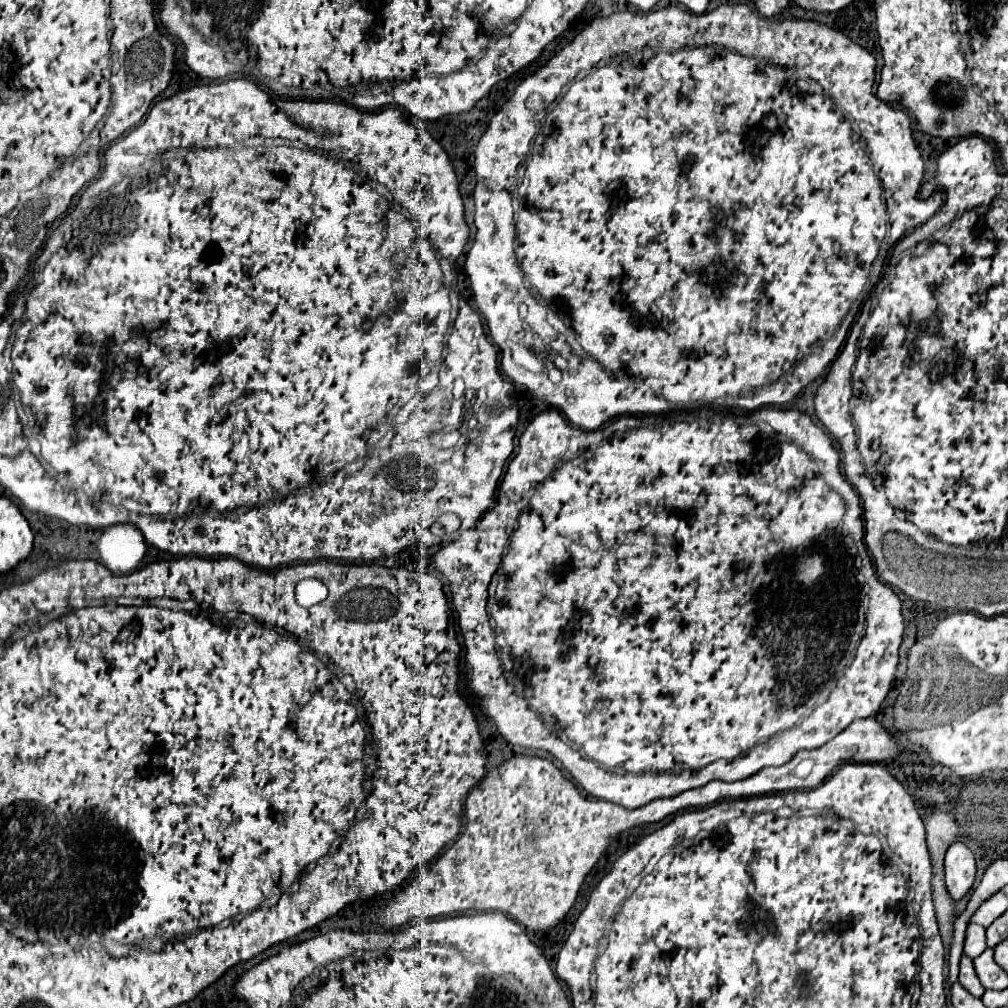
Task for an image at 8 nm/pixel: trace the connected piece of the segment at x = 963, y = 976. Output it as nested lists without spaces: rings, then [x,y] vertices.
[[[963,956],[961,958],[961,974],[959,974],[959,984],[969,992],[973,994],[975,998],[981,998],[983,996],[983,986],[973,970],[973,964],[971,964],[971,958],[969,956]]]

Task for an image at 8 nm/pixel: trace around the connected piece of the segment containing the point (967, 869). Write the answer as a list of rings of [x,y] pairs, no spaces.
[[[953,842],[945,852],[945,884],[953,900],[967,894],[975,880],[975,858],[963,842]]]

